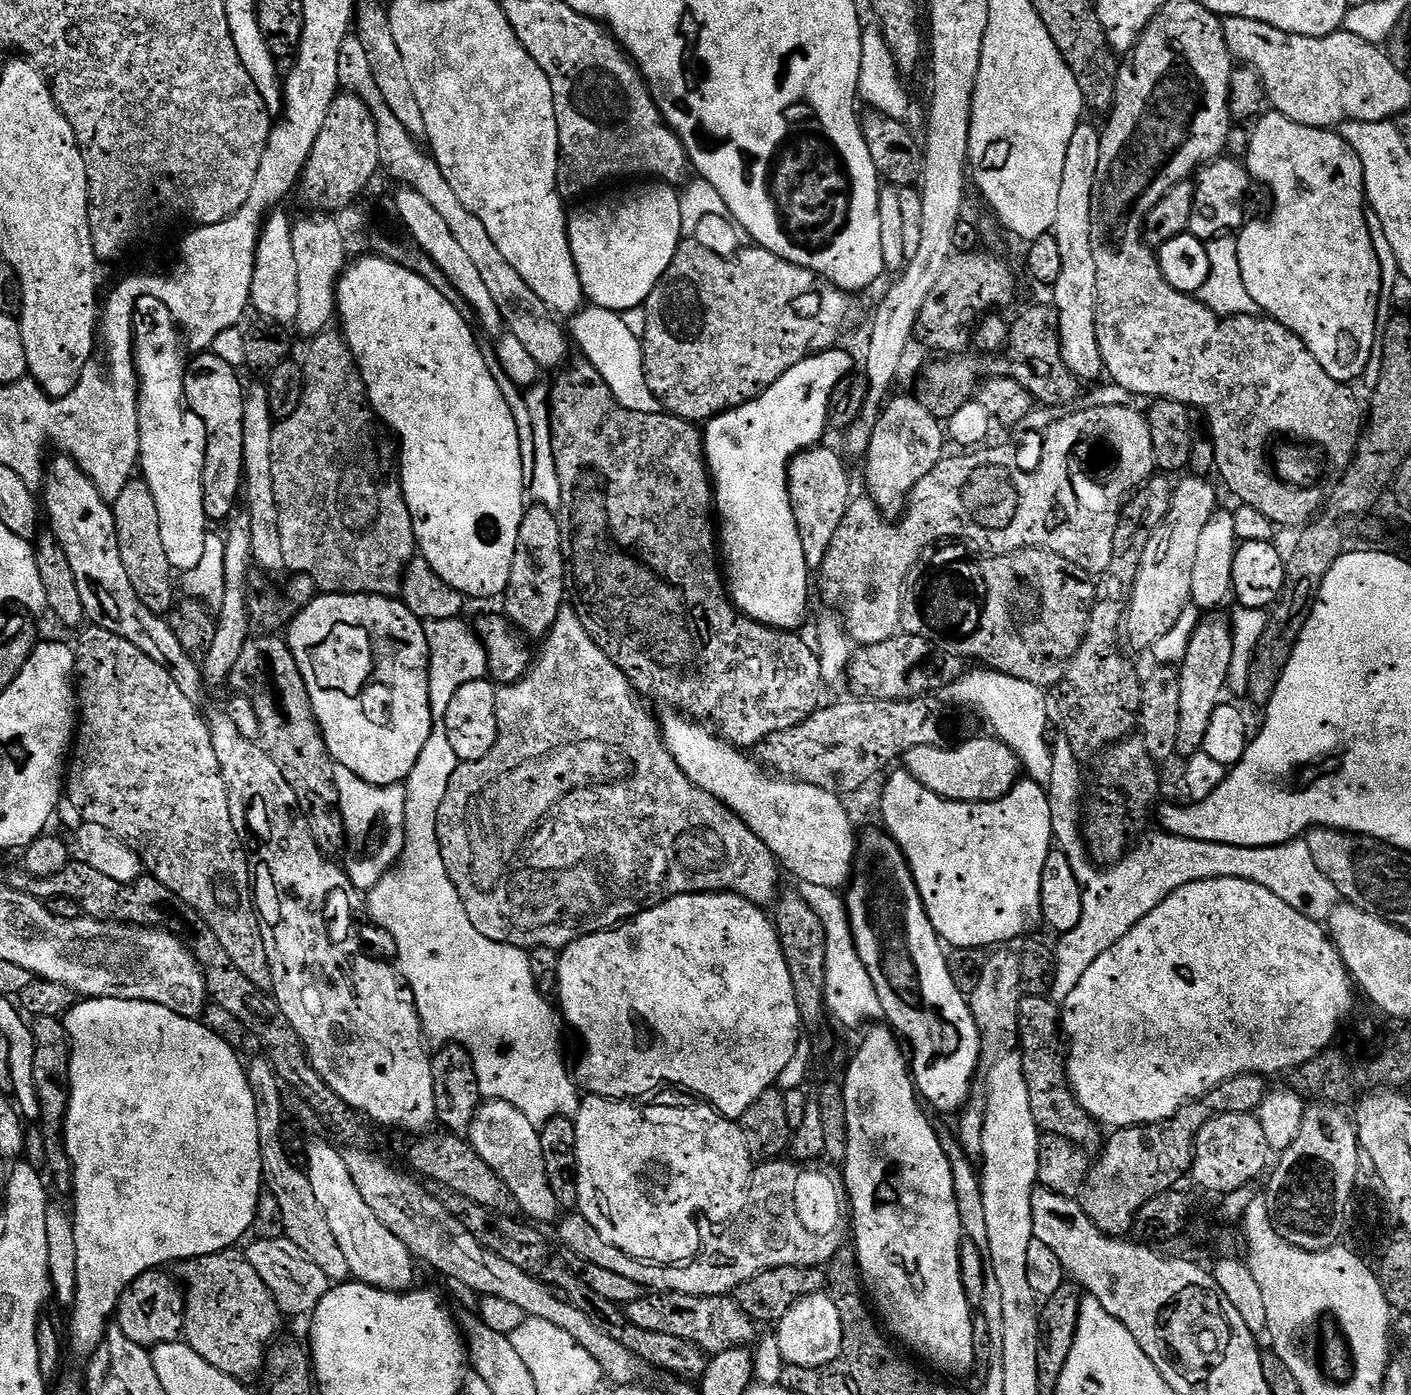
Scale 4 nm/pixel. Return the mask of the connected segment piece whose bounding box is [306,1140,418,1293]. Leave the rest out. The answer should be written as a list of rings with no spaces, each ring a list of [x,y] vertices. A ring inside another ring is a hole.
[[[316,1140],[307,1145],[306,1171],[314,1195],[318,1197],[322,1210],[326,1210],[326,1222],[330,1222],[330,1231],[334,1233],[334,1238],[338,1238],[338,1247],[342,1249],[342,1254],[346,1254],[346,1262],[350,1262],[352,1276],[359,1283],[387,1292],[409,1291],[415,1285],[412,1283],[416,1280],[417,1261],[413,1259],[410,1250],[366,1206],[350,1176],[343,1151],[335,1143],[332,1144]]]

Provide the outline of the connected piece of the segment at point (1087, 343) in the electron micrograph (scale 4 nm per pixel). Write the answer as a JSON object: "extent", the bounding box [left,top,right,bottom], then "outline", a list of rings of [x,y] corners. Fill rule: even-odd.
{"extent":[1051,122,1105,382],"outline":[[[1081,122],[1066,150],[1066,167],[1062,170],[1062,187],[1058,193],[1058,214],[1054,217],[1051,235],[1058,238],[1062,270],[1058,282],[1051,285],[1051,303],[1057,315],[1060,333],[1060,353],[1066,366],[1081,382],[1099,381],[1105,371],[1104,359],[1096,337],[1096,307],[1098,306],[1098,274],[1094,267],[1094,250],[1090,246],[1090,206],[1094,198],[1094,178],[1098,174],[1098,153],[1102,150],[1101,129]]]}

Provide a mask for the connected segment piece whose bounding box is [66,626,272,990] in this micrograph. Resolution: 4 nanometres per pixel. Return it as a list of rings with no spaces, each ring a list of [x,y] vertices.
[[[95,626],[85,627],[80,634],[80,644],[75,645],[78,731],[66,768],[66,799],[78,806],[85,824],[106,826],[127,840],[140,855],[147,875],[174,890],[218,934],[218,942],[240,973],[256,988],[271,989],[270,958],[266,958],[256,910],[250,857],[230,818],[230,798],[218,754],[214,754],[209,721],[200,717],[197,701],[186,698],[172,675],[154,658],[146,658],[134,642]]]

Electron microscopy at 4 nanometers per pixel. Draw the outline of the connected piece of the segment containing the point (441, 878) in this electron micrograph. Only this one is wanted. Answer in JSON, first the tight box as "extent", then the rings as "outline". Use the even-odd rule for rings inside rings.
{"extent":[366,619,582,1126],"outline":[[[463,619],[454,620],[425,620],[424,629],[426,630],[426,642],[428,643],[428,669],[430,670],[430,706],[432,707],[432,719],[436,721],[432,726],[430,738],[426,738],[426,746],[422,746],[422,754],[418,754],[418,762],[414,766],[414,770],[410,770],[407,780],[404,781],[404,793],[406,794],[406,842],[404,843],[404,853],[400,855],[394,867],[388,871],[386,875],[378,882],[378,886],[374,886],[371,892],[366,896],[366,912],[372,915],[372,920],[380,928],[388,931],[390,939],[396,943],[396,956],[400,959],[398,963],[398,971],[404,978],[408,989],[414,994],[416,999],[416,1009],[420,1015],[420,1023],[429,1037],[437,1036],[440,1042],[451,1042],[460,1045],[472,1056],[472,1068],[476,1071],[476,1083],[480,1086],[481,1097],[488,1100],[501,1100],[502,1102],[512,1103],[521,1112],[526,1114],[530,1122],[534,1125],[542,1126],[548,1120],[555,1116],[575,1117],[576,1111],[580,1109],[582,1099],[581,1093],[578,1091],[577,1081],[574,1079],[573,1073],[564,1065],[564,1052],[560,1049],[560,1024],[562,1028],[562,1020],[558,1015],[557,1009],[552,1008],[549,997],[544,996],[538,990],[538,986],[534,982],[534,974],[530,974],[530,958],[528,952],[522,948],[515,948],[509,944],[504,944],[495,937],[487,936],[487,933],[480,932],[475,921],[470,921],[470,914],[466,914],[466,906],[462,906],[462,898],[458,898],[458,890],[454,890],[454,882],[450,882],[450,874],[446,874],[446,862],[442,862],[442,854],[440,853],[440,843],[438,842],[438,810],[442,806],[442,798],[446,798],[446,786],[450,786],[450,778],[454,778],[454,770],[462,763],[454,754],[454,750],[450,747],[450,738],[446,738],[446,726],[443,724],[444,715],[446,714],[446,706],[450,702],[450,698],[454,698],[454,694],[458,694],[458,690],[462,690],[462,686],[466,686],[466,682],[474,682],[475,680],[483,680],[489,675],[488,655],[484,649],[484,644],[480,641],[479,635],[475,631],[472,632],[463,624]]]}

